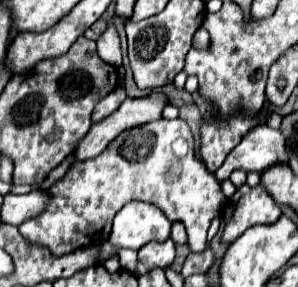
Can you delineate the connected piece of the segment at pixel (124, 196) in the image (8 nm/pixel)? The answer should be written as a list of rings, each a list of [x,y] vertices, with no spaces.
[[[160,119],[120,133],[98,157],[76,161],[66,177],[50,187],[50,193],[52,201],[48,209],[18,229],[26,241],[50,249],[54,257],[104,243],[110,235],[114,215],[128,201],[154,203],[170,221],[182,221],[190,249],[204,251],[208,227],[226,203],[216,177],[196,159],[194,137],[182,119]]]

